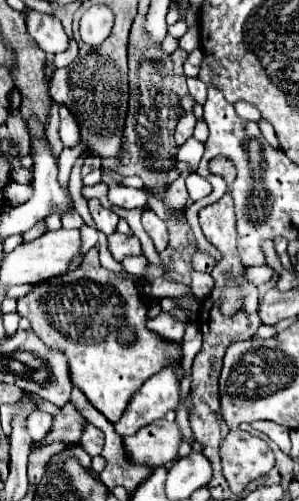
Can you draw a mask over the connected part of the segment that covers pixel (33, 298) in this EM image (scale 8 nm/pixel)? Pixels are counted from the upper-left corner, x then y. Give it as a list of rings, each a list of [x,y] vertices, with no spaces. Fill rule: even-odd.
[[[92,247],[86,253],[82,265],[70,273],[68,281],[94,281],[98,285],[104,285],[106,289],[98,289],[96,303],[74,303],[74,299],[70,299],[70,293],[66,295],[66,291],[60,291],[64,287],[48,287],[42,291],[32,289],[28,295],[18,299],[16,311],[20,313],[20,317],[26,317],[32,323],[32,331],[44,341],[44,345],[48,345],[50,349],[60,349],[66,355],[72,383],[84,391],[88,401],[100,413],[104,413],[108,421],[116,423],[122,417],[132,393],[168,361],[178,361],[182,357],[180,345],[170,345],[158,335],[148,333],[144,325],[148,311],[146,299],[138,295],[138,289],[130,279],[116,275],[100,265],[98,247]],[[108,287],[112,287],[114,293]],[[128,327],[134,329],[136,337],[130,345],[124,345],[120,343],[118,335]]]

